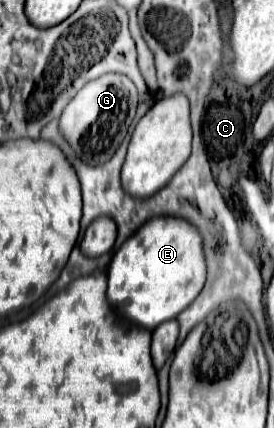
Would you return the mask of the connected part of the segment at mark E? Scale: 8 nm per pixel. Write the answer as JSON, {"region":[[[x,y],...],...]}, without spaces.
{"region":[[[156,216],[142,224],[112,256],[108,266],[108,302],[142,328],[154,330],[158,324],[176,318],[202,290],[206,264],[202,238],[184,218]]]}

